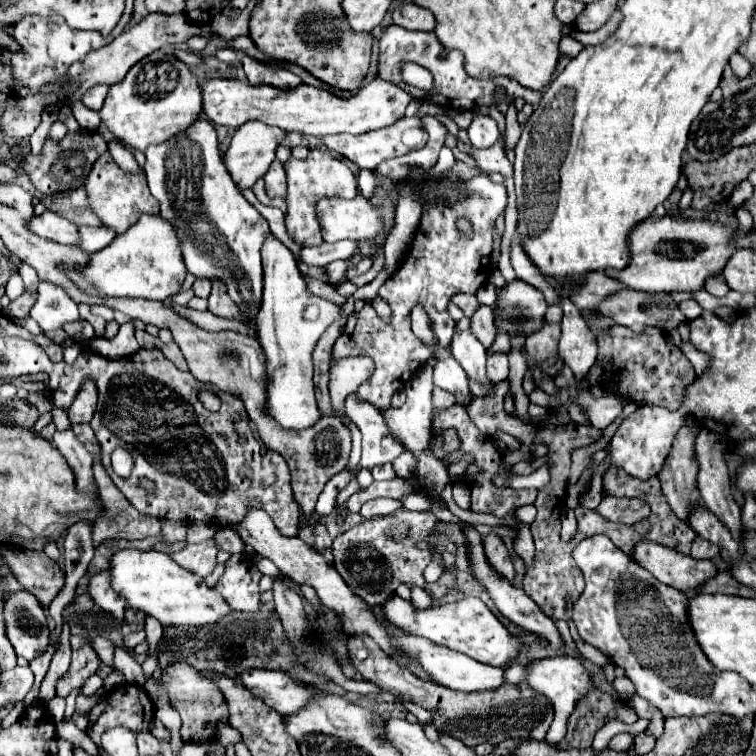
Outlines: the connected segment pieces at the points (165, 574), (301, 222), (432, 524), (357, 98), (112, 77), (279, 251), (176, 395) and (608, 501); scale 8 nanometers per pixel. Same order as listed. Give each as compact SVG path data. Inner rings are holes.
M119 550L111 556L109 576L113 590L137 612L157 618L163 626L203 626L213 624L229 612L227 602L215 594L201 576L177 566L167 554L157 550Z
M315 148L305 160L289 158L285 162L287 172L287 214L285 214L285 228L287 234L297 242L299 246L321 246L323 236L317 222L317 204L321 198L329 196L355 196L357 194L357 178L347 168L345 162L333 158L327 154L327 150Z
M405 508L397 510L389 514L389 516L383 516L383 518L377 518L377 520L369 520L369 522L361 522L357 526L353 526L351 530L339 534L335 540L333 540L333 546L331 546L331 554L333 554L333 566L335 570L341 574L341 578L345 580L345 584L361 598L365 600L367 604L371 606L381 606L381 602L385 602L385 598L389 594L395 592L395 588L405 582L405 584L417 584L417 586L425 586L425 578L423 578L423 570L425 566L429 564L429 558L431 558L433 552L436 552L438 549L437 543L431 538L431 535L437 530L437 524L439 519L433 515L432 512L409 512ZM399 519L407 521L410 525L411 533L407 538L403 540L393 540L387 536L387 530L393 526L393 524L399 524ZM425 540L429 547L428 549L419 550L415 544Z
M207 78L205 82L201 82L201 98L203 114L213 124L239 128L247 120L259 120L271 126L279 126L287 132L297 130L309 136L341 132L363 134L369 130L389 126L391 122L404 117L405 108L412 100L412 97L399 86L381 80L373 80L351 98L339 98L323 88L315 88L309 84L299 84L295 88L283 90L275 86L253 86L237 78Z
M163 12L147 14L139 24L131 26L129 30L125 30L113 42L109 42L101 50L93 50L93 54L89 54L89 58L85 58L85 62L75 62L69 68L69 78L67 78L67 84L65 84L65 92L67 92L67 100L65 102L73 104L73 102L81 100L83 92L87 88L99 84L99 82L103 82L103 84L119 82L121 78L125 78L129 68L133 64L137 64L141 58L145 58L145 56L149 56L155 50L161 50L165 46L185 44L191 36L211 36L211 28L209 26L193 26L185 18L185 14L163 14Z
M269 236L261 248L263 256L263 300L255 318L257 340L261 344L267 368L267 400L269 414L285 430L305 430L319 420L313 386L313 348L321 334L337 320L345 318L343 306L323 300L307 290L297 268L295 256L275 236Z
M87 348L77 356L73 368L75 368L73 372L77 372L81 378L91 376L97 388L101 390L99 404L91 420L91 428L101 444L101 464L107 470L113 484L139 512L157 516L161 520L163 518L179 520L179 522L203 520L227 528L241 522L247 508L263 508L277 524L281 534L285 536L297 534L301 512L297 510L297 502L293 502L287 464L277 452L267 450L265 454L261 454L261 444L253 438L247 412L239 398L221 390L213 390L213 386L199 382L189 372L177 370L173 362L169 362L157 350L139 350L139 358L127 356L119 360L109 360ZM203 390L211 390L219 394L221 400L219 412L209 412L203 408L199 400L199 394ZM115 448L127 450L135 460L135 468L129 478L119 478L111 470L109 456ZM143 478L153 482L155 486L153 492L147 492L141 486Z
M605 496L601 504L597 506L597 512L611 522L623 522L623 524L635 524L649 516L649 504L635 500L635 498L615 498Z

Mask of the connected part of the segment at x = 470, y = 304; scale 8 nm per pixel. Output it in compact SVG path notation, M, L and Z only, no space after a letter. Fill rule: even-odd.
M455 294L455 296L451 298L451 302L457 304L457 306L463 310L463 314L465 314L467 318L475 312L475 308L477 308L477 304L479 304L473 294Z

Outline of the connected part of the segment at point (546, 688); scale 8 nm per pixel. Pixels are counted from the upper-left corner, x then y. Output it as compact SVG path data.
M551 656L551 658L541 658L541 660L531 660L525 666L525 682L529 684L531 690L535 690L537 694L543 694L545 698L551 700L553 710L555 710L555 718L553 718L553 726L549 728L545 740L555 744L559 740L563 740L565 736L565 724L569 714L573 712L573 704L585 694L589 692L589 688L593 686L593 678L589 674L589 670L573 656Z

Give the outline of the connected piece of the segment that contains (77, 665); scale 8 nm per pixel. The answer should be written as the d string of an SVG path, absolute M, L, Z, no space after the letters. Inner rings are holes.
M73 636L71 666L67 674L61 676L57 682L57 696L67 698L75 688L83 688L85 682L97 672L97 668L99 668L99 658L93 652L89 640L81 636Z

